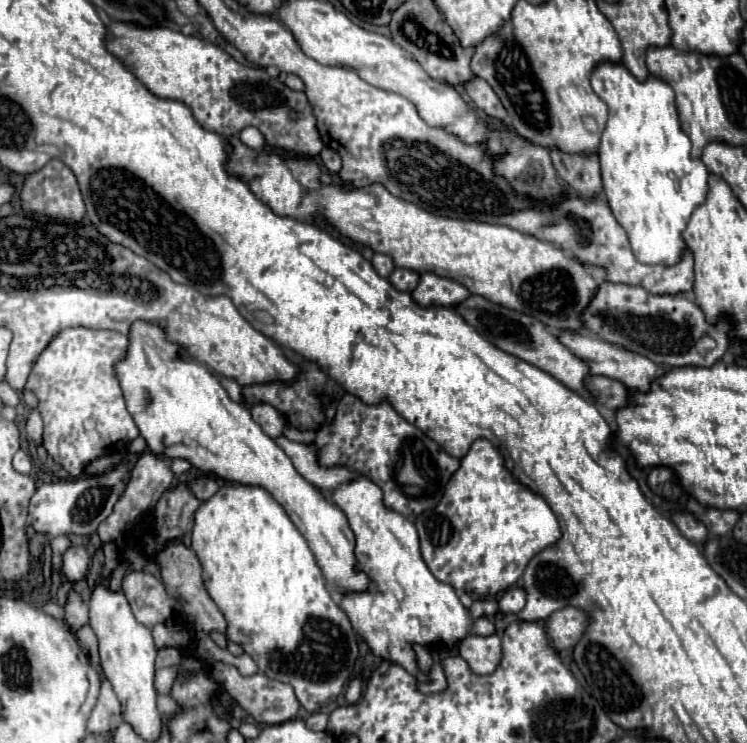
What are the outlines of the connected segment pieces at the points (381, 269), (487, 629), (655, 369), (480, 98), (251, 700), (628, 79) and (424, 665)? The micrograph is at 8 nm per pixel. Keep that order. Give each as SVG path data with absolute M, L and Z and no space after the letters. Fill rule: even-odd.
M375 253L373 259L371 259L371 263L373 263L373 267L377 269L377 273L381 273L381 277L385 277L385 279L387 279L387 277L393 273L393 269L395 269L393 259L391 259L389 255L383 255L383 253Z
M479 617L473 621L473 633L491 635L493 633L493 617Z
M561 333L559 335L559 341L573 349L573 353L577 353L577 357L581 357L593 375L603 375L603 377L611 377L611 379L617 379L621 381L625 387L629 389L637 389L641 393L649 393L651 389L651 383L659 377L663 377L667 373L667 369L663 365L655 365L651 359L647 359L645 355L639 355L639 353L633 353L629 349L623 349L623 347L617 347L609 341L603 341L595 335L585 335L581 333L581 337L573 337L573 333Z
M475 77L473 81L469 81L469 85L465 85L465 91L467 91L467 95L471 97L471 101L473 101L479 109L483 109L489 117L499 119L499 121L503 121L503 119L507 117L505 107L501 105L499 97L495 95L495 91L491 89L491 85L489 85L487 81L481 81L481 79Z
M213 663L209 675L211 675L211 679L213 679L217 685L225 687L225 691L227 691L245 711L249 711L249 713L255 717L257 723L259 723L259 721L265 721L267 725L279 725L279 723L285 723L285 721L289 721L289 719L293 719L293 717L297 715L299 701L297 701L291 685L285 685L285 683L281 683L281 681L273 681L273 679L269 679L269 677L265 677L265 675L259 675L259 673L257 673L257 675L251 675L251 677L243 677L243 675L237 671L237 667L225 665L225 663ZM275 701L279 701L279 709L273 707Z
M601 61L591 73L591 87L609 107L609 119L601 135L599 145L599 161L601 161L601 179L603 179L603 193L607 203L617 219L617 223L627 231L629 243L633 247L635 257L641 263L661 263L661 265L675 265L681 259L685 249L685 241L681 237L693 209L703 203L707 195L707 167L701 159L691 157L691 141L681 131L677 109L675 109L675 95L667 81L647 75L645 81L635 79L623 63Z
M413 645L413 651L415 651L415 655L417 655L419 671L421 671L421 673L429 673L429 671L431 671L431 665L433 665L431 651L429 651L425 645Z

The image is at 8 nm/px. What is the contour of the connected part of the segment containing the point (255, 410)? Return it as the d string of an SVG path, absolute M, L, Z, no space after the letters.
M253 403L249 411L251 411L253 419L261 425L261 429L269 437L275 439L275 437L279 437L283 433L285 419L283 419L283 415L273 405L269 405L269 403Z

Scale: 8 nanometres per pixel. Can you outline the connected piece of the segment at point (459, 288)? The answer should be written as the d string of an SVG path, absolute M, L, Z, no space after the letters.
M423 273L417 289L411 295L419 305L425 305L425 307L431 307L431 305L455 307L467 297L471 297L465 285L447 277L439 277L435 273Z

